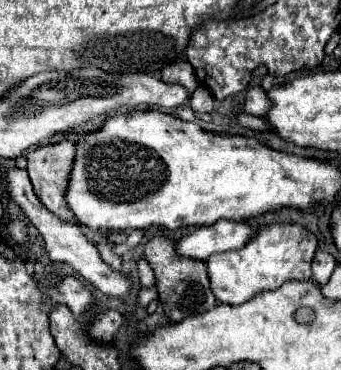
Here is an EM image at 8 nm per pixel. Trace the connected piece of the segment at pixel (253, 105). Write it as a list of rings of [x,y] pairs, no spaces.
[[[254,87],[246,91],[246,99],[242,109],[250,115],[258,115],[258,117],[266,117],[268,111],[272,109],[272,101],[268,97],[268,93],[262,87]]]

